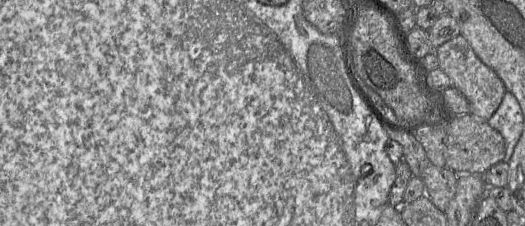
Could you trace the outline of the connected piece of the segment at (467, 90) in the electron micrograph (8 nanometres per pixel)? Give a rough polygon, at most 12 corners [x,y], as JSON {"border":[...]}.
{"border":[[460,34],[435,53],[439,67],[488,121],[506,88]]}

